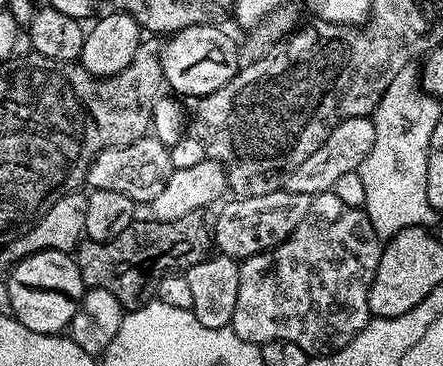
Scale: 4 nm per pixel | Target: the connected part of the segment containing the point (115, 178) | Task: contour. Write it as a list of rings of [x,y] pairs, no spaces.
[[[148,135],[128,145],[102,149],[87,168],[85,185],[91,191],[117,191],[118,194],[127,195],[134,203],[150,203],[164,189],[171,171],[170,148],[162,145],[153,135]]]

